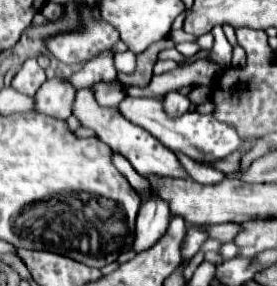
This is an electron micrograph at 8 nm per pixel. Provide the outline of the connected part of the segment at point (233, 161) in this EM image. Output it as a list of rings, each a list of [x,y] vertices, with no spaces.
[[[234,152],[232,156],[228,156],[228,158],[224,158],[224,160],[220,160],[220,162],[215,162],[213,164],[208,164],[208,166],[212,166],[217,170],[224,172],[225,174],[233,173],[234,170],[238,170],[238,162],[240,162],[240,152]]]

